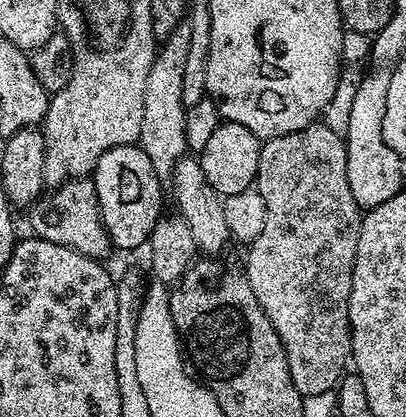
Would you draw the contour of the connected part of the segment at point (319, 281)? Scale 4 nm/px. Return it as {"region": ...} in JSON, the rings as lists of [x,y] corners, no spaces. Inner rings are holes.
{"region":[[[315,121],[296,133],[265,140],[260,149],[256,189],[260,197],[264,197],[266,216],[260,237],[256,237],[247,250],[250,252],[244,266],[246,280],[284,345],[292,385],[296,385],[303,397],[328,393],[337,388],[352,355],[350,294],[363,217],[348,185],[345,138],[328,129],[326,122]]]}

